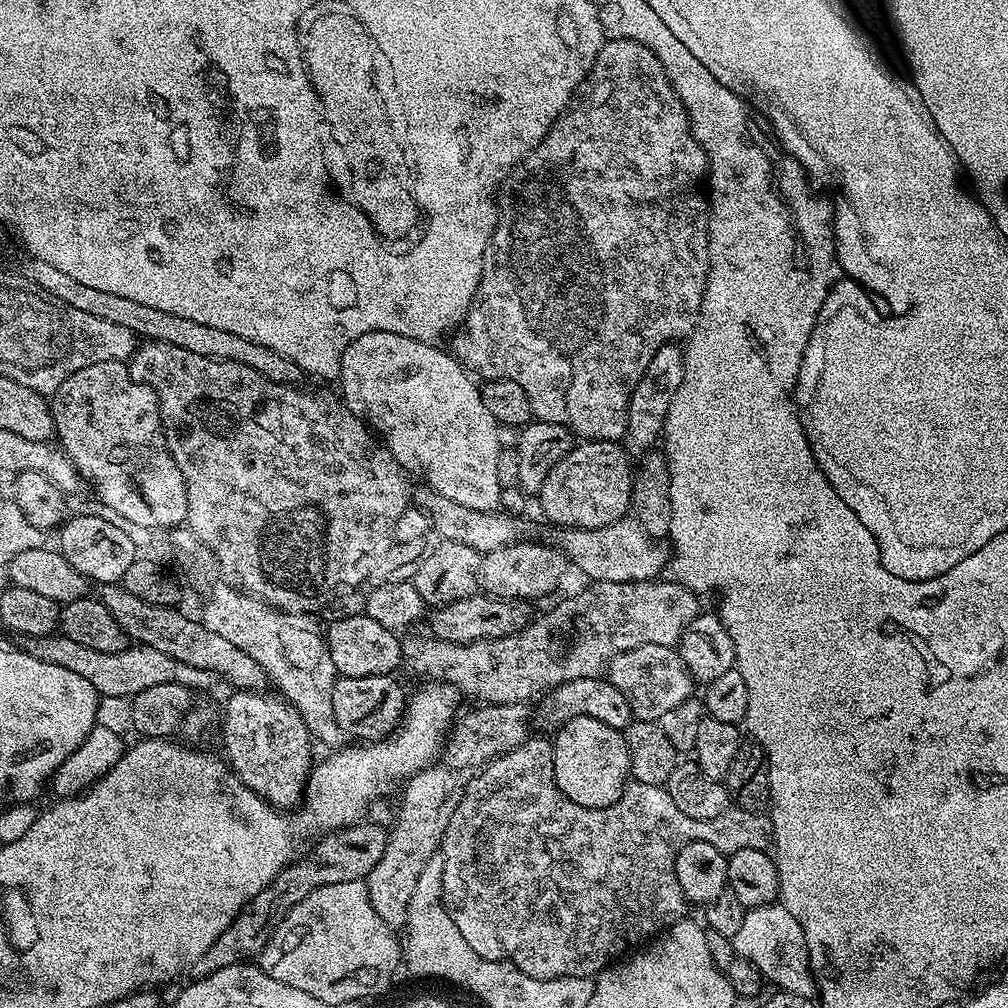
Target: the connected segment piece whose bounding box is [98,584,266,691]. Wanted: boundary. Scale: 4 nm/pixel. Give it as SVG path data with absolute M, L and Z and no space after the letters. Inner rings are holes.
M103 584L99 587L98 598L118 621L118 626L129 636L133 643L150 646L167 654L175 661L184 662L195 669L218 674L241 691L261 689L266 682L264 670L245 651L233 646L222 634L203 621L197 622L182 614L181 609L154 606L130 594L123 585Z

